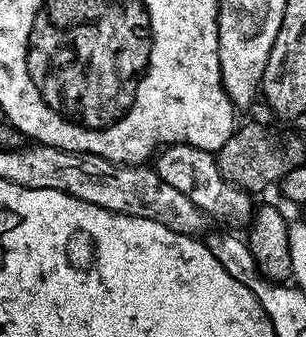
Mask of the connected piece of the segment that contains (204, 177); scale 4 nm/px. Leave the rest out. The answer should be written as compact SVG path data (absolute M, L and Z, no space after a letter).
M165 145L158 150L153 161L155 174L169 187L177 187L181 195L189 195L193 203L206 213L208 218L224 217L227 221L250 222L253 217L252 194L246 189L239 189L225 175L221 175L219 170L219 159L215 153L210 153L204 149L198 149L192 145Z

